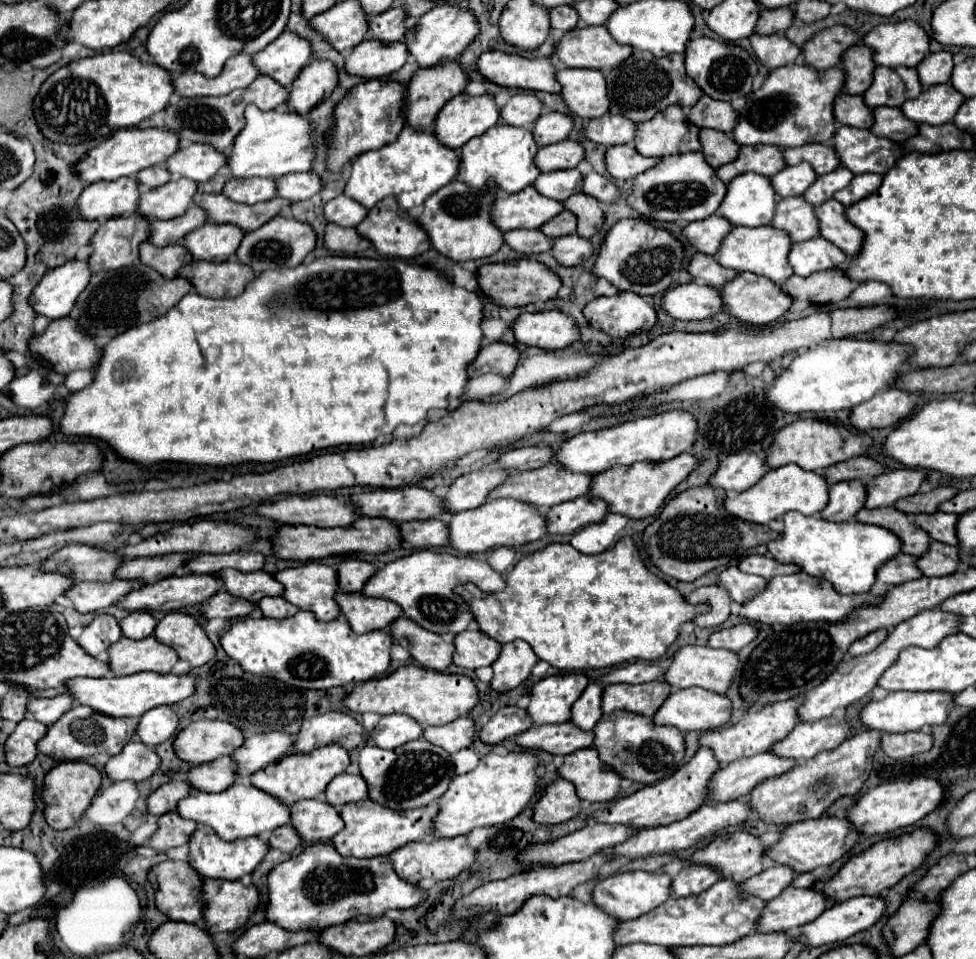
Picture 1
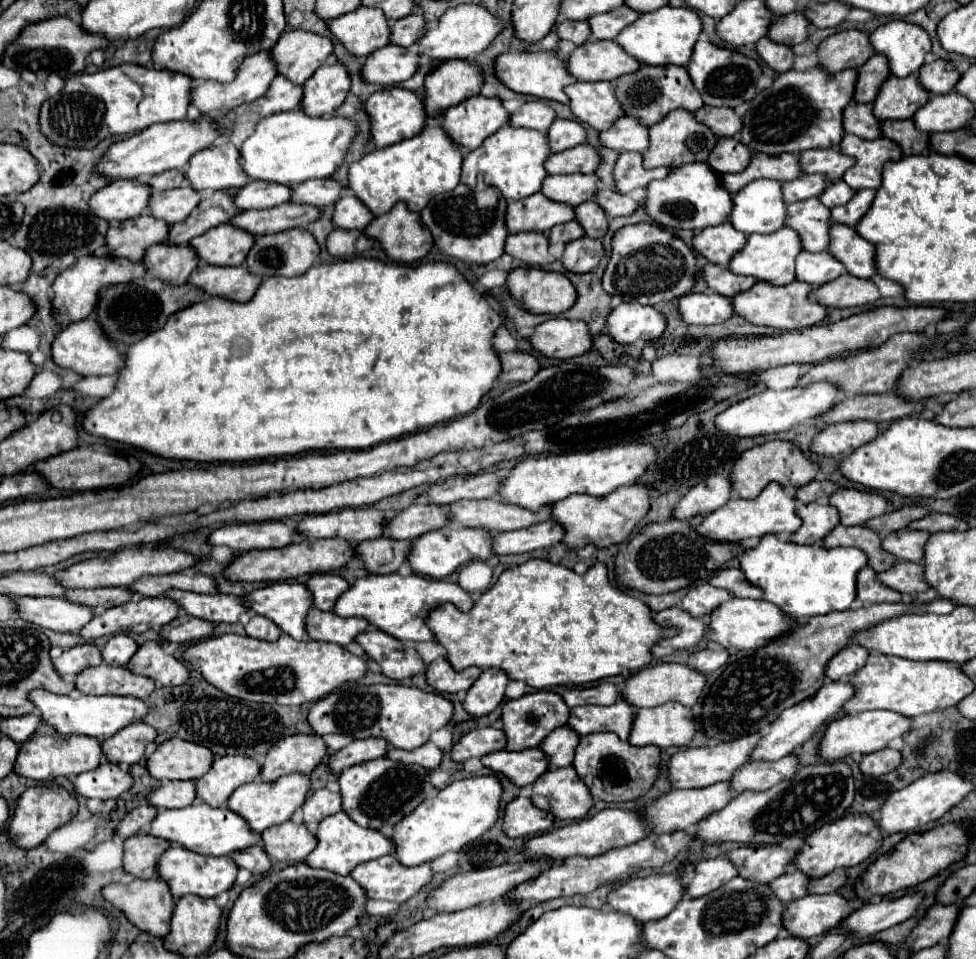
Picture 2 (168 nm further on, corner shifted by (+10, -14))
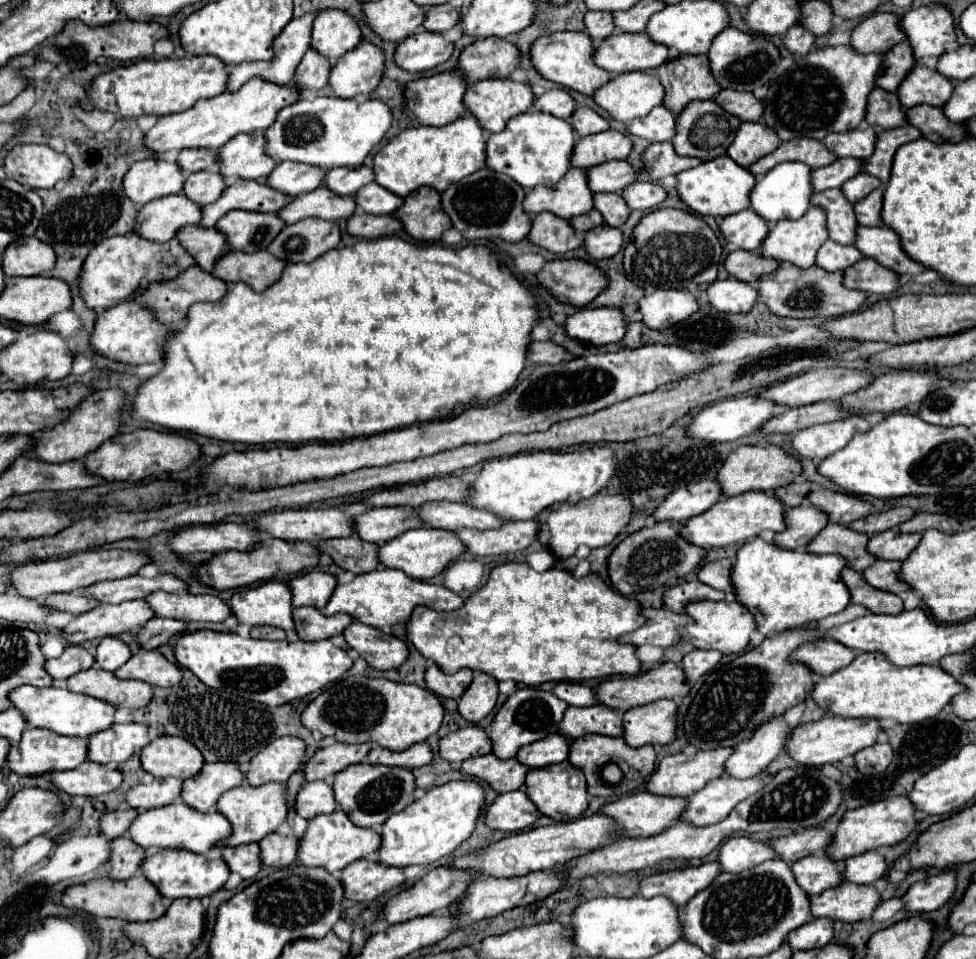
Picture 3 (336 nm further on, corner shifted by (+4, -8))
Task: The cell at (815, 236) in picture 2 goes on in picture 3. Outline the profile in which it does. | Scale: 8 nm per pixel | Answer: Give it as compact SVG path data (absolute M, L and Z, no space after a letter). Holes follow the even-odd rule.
M826 189L826 191L814 193L812 205L826 207L830 239L834 239L842 245L854 243L856 227L858 227L858 221L854 217L854 205L850 201L846 201L846 197L840 189Z

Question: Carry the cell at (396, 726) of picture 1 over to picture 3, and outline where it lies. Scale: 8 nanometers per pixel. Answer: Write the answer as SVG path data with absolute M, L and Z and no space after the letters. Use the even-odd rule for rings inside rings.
M332 743L328 747L318 749L304 765L304 777L306 781L320 781L330 779L338 771L346 769L348 765L360 763L368 751L372 749L372 743L360 743L360 745L344 745L344 743Z

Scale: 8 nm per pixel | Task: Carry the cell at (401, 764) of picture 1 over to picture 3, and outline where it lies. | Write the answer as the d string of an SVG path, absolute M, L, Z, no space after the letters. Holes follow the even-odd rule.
M356 763L336 773L336 781L332 789L336 803L350 817L354 825L378 829L390 817L390 813L398 813L412 803L412 791L416 789L416 783L414 783L414 775L404 767Z

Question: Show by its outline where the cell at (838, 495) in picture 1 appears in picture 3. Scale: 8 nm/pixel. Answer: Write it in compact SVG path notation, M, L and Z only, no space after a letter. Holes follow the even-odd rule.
M804 503L800 507L786 509L786 529L774 535L774 545L780 549L796 549L802 551L828 523L828 517L820 513L820 509Z

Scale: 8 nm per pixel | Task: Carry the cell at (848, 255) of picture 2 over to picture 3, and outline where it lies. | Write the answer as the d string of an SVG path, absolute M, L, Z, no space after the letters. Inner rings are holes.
M858 227L856 231L856 243L854 243L866 257L874 257L880 265L904 275L902 271L924 271L924 265L916 265L916 261L912 261L902 245L900 245L900 237L898 233L894 233L890 227Z

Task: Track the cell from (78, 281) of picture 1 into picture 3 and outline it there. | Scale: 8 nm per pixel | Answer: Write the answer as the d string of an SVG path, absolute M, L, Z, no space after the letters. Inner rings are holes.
M132 231L126 235L108 237L90 251L90 255L84 261L82 273L80 273L80 291L82 291L86 305L102 313L104 309L110 309L130 299L132 295L136 295L140 287L144 287L146 283L168 281L184 273L184 269L192 265L194 265L192 255L186 253L186 249L180 245L176 237L164 243L156 243L156 241L142 239L140 235Z

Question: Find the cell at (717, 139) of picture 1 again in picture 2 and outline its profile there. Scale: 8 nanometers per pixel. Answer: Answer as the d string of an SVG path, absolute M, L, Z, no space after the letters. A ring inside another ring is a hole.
M722 137L718 139L718 143L714 145L714 149L708 155L708 165L712 171L716 171L718 175L724 173L738 173L742 171L748 161L750 161L752 151L746 149L740 141L736 141L734 137Z

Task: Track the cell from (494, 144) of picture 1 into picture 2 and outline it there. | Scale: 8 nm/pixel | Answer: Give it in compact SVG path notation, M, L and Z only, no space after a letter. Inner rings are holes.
M504 125L494 135L484 139L484 143L478 149L470 151L464 157L460 181L466 183L468 187L474 187L480 177L486 185L498 187L506 201L518 201L540 191L540 185L546 177L544 161L548 155L550 149L544 133L534 129L514 129Z

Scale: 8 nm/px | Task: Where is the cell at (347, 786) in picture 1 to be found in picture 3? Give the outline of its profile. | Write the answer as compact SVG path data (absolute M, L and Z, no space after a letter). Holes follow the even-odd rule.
M324 781L306 783L294 799L294 811L296 811L296 815L300 815L304 819L312 819L316 815L336 811L332 787Z

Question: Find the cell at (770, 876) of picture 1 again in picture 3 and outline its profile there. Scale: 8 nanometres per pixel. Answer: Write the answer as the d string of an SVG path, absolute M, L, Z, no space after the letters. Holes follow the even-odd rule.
M808 855L792 863L792 871L808 895L818 895L844 881L844 859L834 861L826 855Z

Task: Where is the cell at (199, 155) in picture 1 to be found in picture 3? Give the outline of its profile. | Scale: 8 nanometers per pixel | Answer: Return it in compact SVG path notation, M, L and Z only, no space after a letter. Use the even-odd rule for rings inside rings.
M240 133L232 137L224 147L218 149L218 157L220 157L220 173L224 177L236 175L242 179L260 179L272 173L272 169L278 165L276 161L272 161L272 157L268 157L268 153L264 153L264 133Z

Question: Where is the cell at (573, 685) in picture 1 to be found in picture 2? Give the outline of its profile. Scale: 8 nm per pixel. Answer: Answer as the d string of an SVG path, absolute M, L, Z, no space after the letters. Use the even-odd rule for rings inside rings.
M532 691L522 695L520 699L508 701L502 709L502 723L504 723L504 733L508 737L508 751L522 751L528 747L538 747L546 735L564 725L566 719L570 717L570 709L566 707L564 699L560 693L554 691Z

